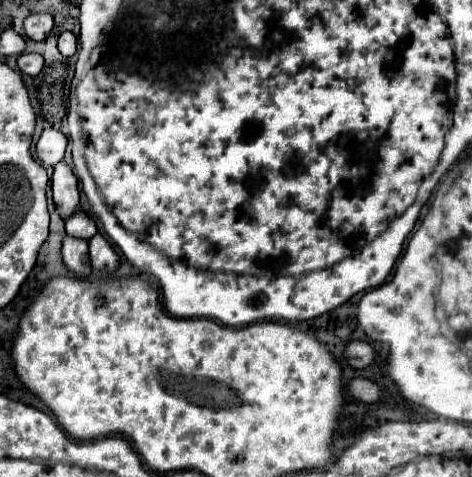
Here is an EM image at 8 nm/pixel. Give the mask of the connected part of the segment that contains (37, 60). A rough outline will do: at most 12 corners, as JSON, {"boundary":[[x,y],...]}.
{"boundary":[[23,53],[17,59],[21,73],[39,75],[45,63],[37,53]]}

